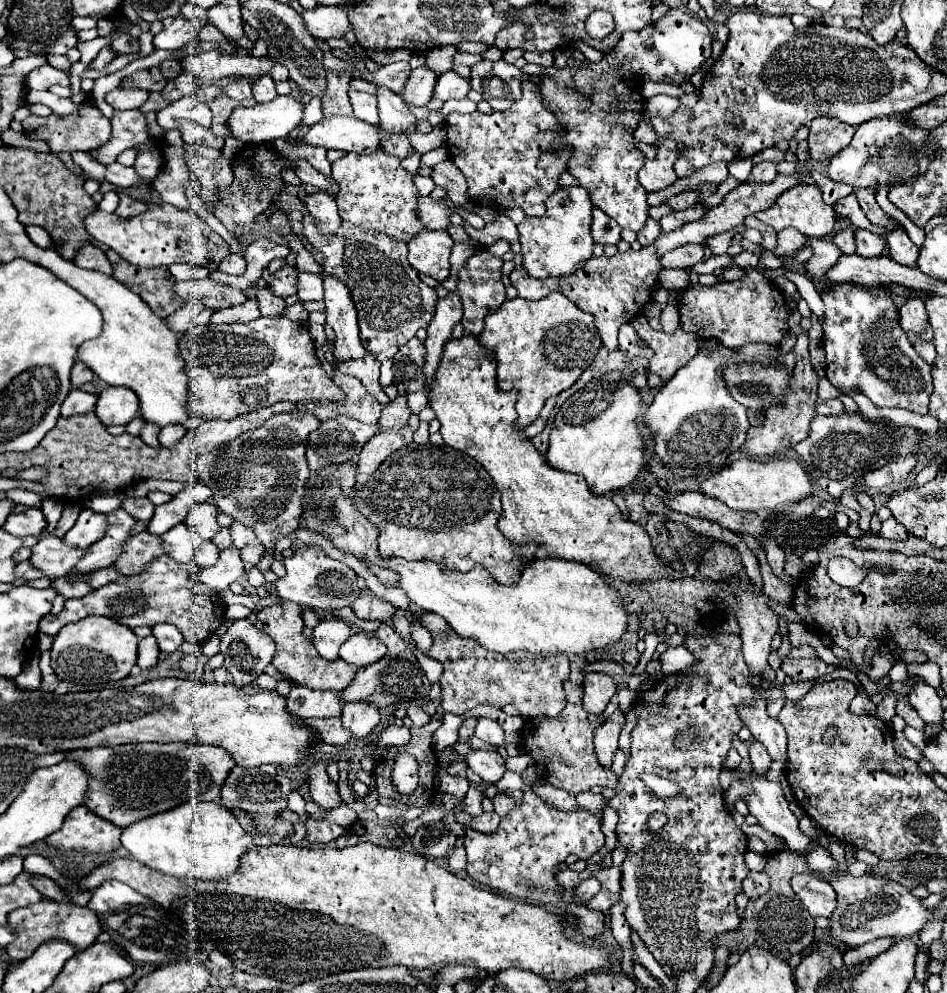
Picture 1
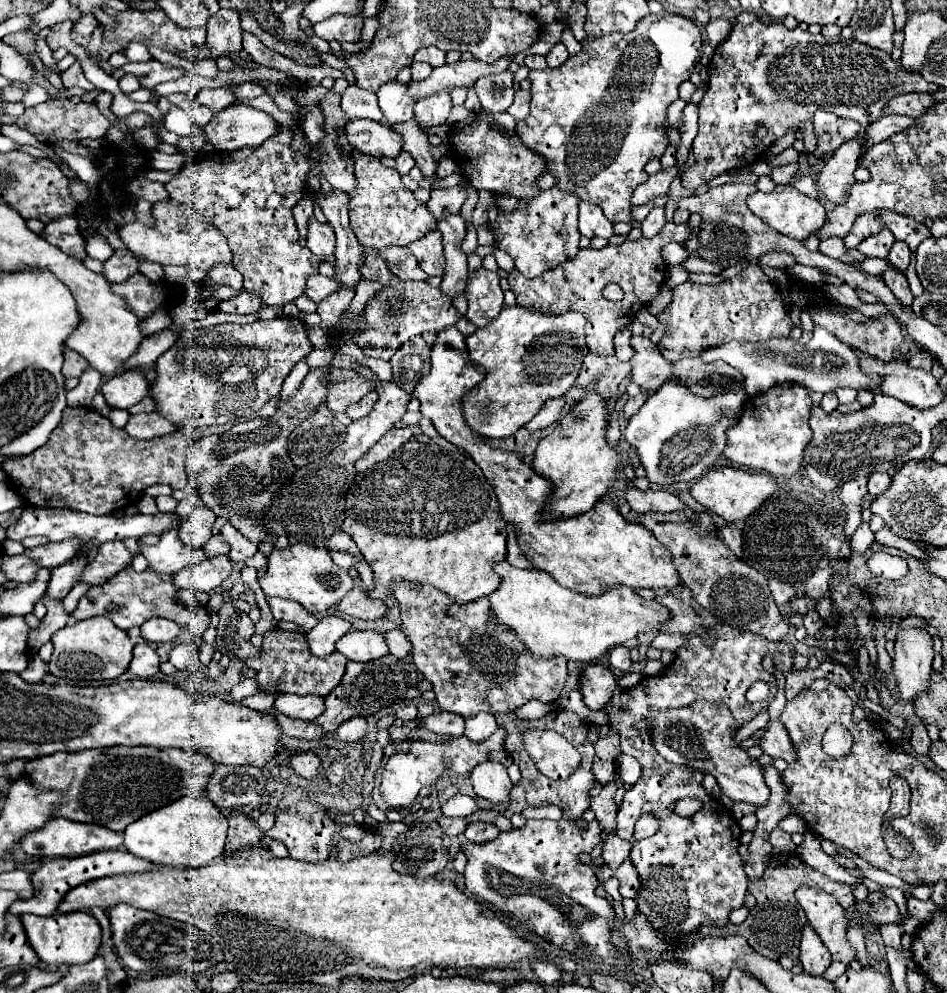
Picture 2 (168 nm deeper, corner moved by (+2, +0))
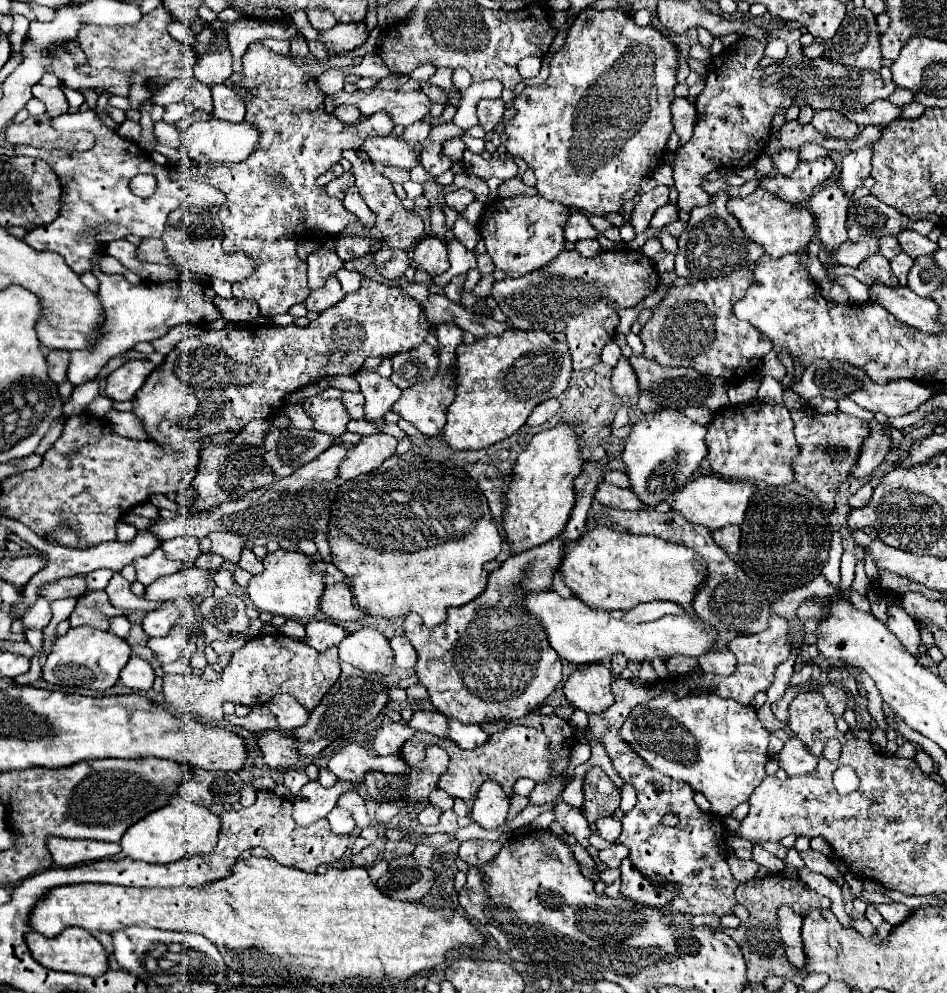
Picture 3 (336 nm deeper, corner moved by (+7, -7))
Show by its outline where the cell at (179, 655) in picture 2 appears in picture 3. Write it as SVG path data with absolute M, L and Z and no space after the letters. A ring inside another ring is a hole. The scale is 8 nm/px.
M173 626L169 630L169 634L165 634L165 636L149 638L147 646L153 650L155 658L161 664L169 664L169 662L175 662L183 654L185 642L187 642L187 632L181 626Z

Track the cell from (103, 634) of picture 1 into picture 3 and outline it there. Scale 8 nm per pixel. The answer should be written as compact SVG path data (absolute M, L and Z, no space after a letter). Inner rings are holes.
M79 626L71 628L65 636L59 636L45 660L43 666L43 678L49 684L57 686L77 686L77 688L89 688L93 692L103 692L111 688L119 680L119 672L129 662L129 646L123 638L95 630L91 626Z

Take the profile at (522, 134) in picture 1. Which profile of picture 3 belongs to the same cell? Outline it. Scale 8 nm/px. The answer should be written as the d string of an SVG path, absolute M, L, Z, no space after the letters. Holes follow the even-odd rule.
M465 150L463 164L465 164L469 174L475 174L483 180L499 178L505 182L505 180L515 178L515 174L517 174L517 164L511 158L507 158L507 160L485 160L485 158L473 154L471 150Z

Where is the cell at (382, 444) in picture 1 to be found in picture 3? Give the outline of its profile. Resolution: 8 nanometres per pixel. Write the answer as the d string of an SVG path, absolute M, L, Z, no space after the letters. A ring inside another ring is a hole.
M383 432L363 436L359 444L347 450L343 464L339 466L339 478L351 480L359 474L379 468L389 456L395 454L395 446L397 446L397 440Z

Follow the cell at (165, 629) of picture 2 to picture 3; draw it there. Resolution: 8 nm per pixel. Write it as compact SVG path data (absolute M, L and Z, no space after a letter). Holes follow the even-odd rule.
M167 600L167 602L163 602L157 610L149 612L149 614L143 618L143 630L145 630L149 636L163 636L163 634L167 634L167 632L177 624L179 614L181 614L179 602Z

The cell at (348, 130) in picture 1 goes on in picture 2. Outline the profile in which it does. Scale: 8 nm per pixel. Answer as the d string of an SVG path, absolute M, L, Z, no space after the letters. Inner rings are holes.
M354 119L346 125L346 139L348 143L372 157L396 157L396 153L402 151L400 135L392 131L388 125L382 125L378 121L364 121Z

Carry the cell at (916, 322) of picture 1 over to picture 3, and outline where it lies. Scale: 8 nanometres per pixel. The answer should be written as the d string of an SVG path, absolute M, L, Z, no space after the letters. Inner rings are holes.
M879 252L871 254L867 260L863 260L863 264L859 264L857 268L849 268L849 266L835 266L831 270L831 276L843 276L843 274L851 274L857 280L861 280L863 284L871 284L871 282L881 282L887 284L889 288L899 286L899 282L895 280L895 274L891 272L889 260L885 256L881 256Z

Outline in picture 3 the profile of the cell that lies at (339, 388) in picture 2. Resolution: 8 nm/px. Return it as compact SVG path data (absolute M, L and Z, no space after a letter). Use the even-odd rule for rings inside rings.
M313 396L303 404L303 408L313 418L315 422L313 428L317 432L325 432L333 436L335 440L333 444L343 444L341 438L347 432L345 426L349 422L349 416L340 399L321 400L321 396Z

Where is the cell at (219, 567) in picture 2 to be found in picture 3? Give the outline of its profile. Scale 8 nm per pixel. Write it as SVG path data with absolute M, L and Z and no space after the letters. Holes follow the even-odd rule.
M191 566L155 580L151 586L145 588L143 598L153 602L165 602L165 600L183 598L187 594L191 596L205 594L209 588L211 588L211 572Z

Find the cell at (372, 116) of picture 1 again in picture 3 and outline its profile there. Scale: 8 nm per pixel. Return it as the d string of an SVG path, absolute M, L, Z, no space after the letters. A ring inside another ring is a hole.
M337 106L333 112L339 120L343 120L345 124L355 124L357 120L361 120L361 112L355 106Z

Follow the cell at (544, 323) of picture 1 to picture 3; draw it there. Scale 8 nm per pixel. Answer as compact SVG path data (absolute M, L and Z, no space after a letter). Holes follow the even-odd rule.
M513 328L503 332L501 336L485 336L483 340L477 340L473 346L461 344L457 346L455 356L455 400L447 408L447 422L441 432L441 438L453 450L483 450L499 440L509 438L525 424L535 406L549 398L557 398L567 390L573 372L567 344L555 340L547 332L521 332Z

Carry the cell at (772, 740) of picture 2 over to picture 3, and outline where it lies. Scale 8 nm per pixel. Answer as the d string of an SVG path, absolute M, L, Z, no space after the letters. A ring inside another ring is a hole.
M789 738L779 752L779 764L789 776L809 774L817 768L817 758L803 744L799 744L799 740Z

